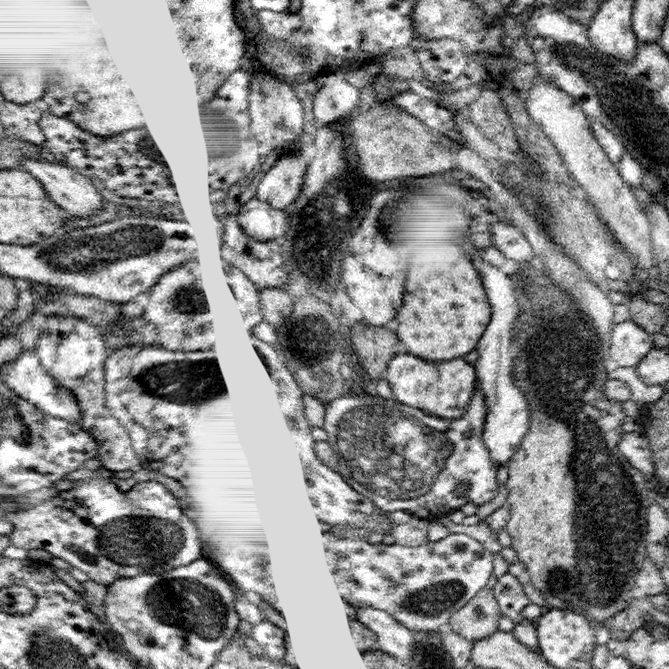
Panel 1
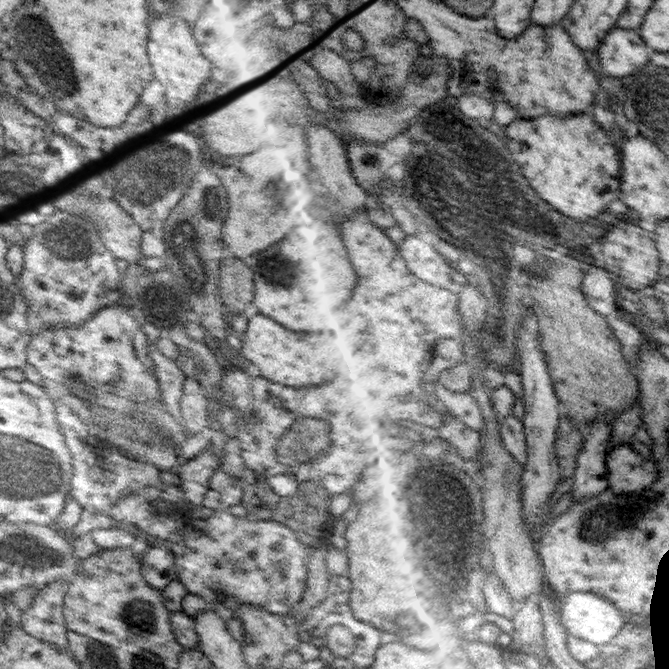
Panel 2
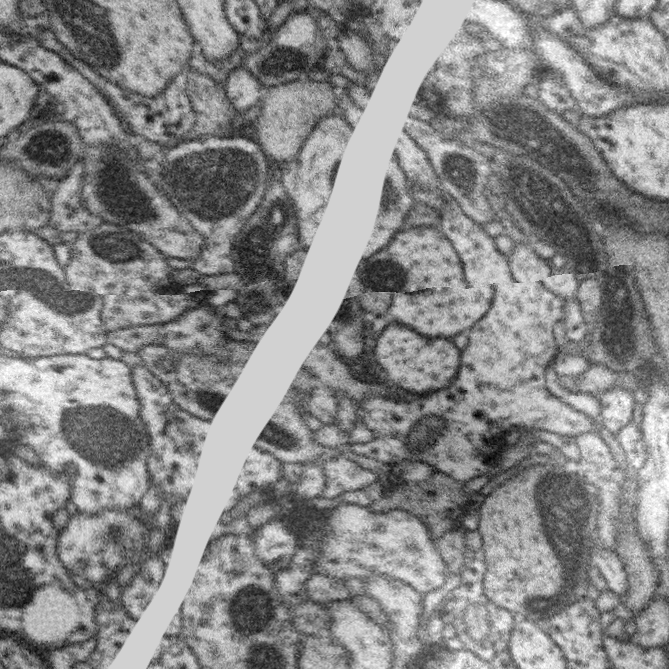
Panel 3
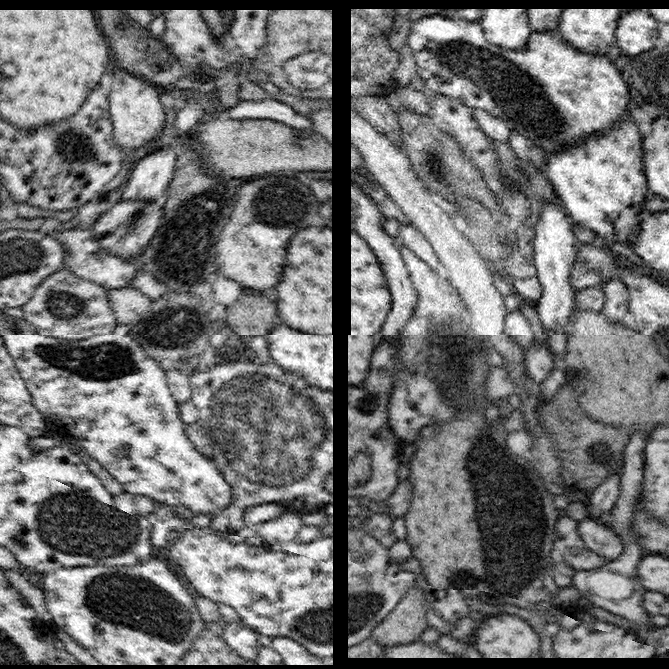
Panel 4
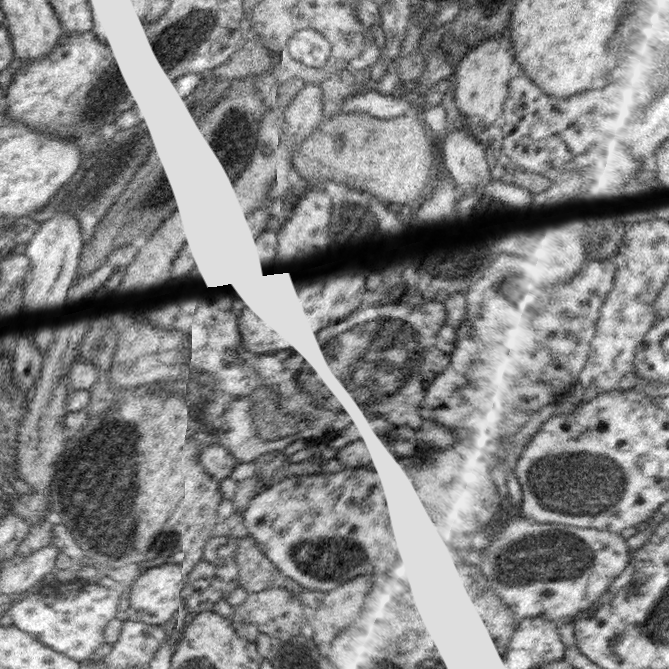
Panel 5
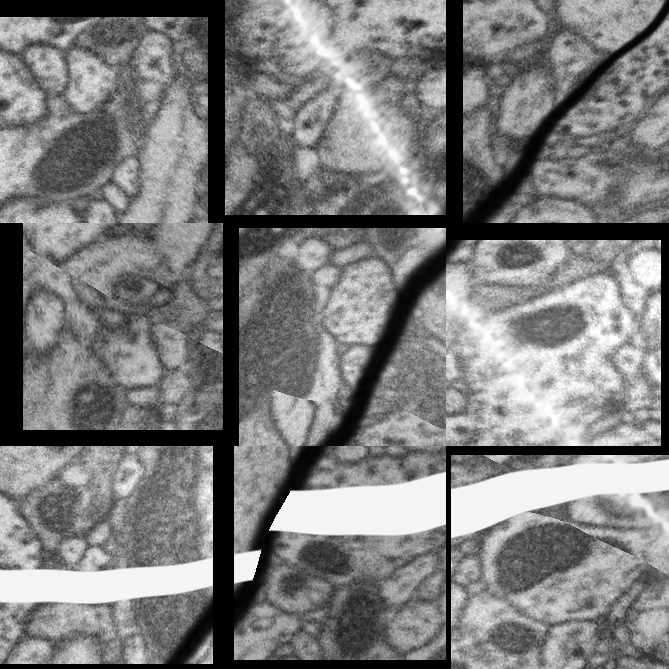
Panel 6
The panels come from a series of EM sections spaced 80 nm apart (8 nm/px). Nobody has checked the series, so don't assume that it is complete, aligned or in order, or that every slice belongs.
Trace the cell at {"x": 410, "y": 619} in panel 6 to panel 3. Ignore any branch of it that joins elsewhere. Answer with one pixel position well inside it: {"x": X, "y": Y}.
{"x": 323, "y": 661}

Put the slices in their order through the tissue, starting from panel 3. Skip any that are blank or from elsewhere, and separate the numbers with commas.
3, 2, 5, 4, 1, 6

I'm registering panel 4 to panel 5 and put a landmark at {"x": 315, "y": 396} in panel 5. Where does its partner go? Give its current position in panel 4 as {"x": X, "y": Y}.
{"x": 304, "y": 454}

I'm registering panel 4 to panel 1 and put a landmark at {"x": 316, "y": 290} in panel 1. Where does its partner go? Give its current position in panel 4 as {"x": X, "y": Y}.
{"x": 186, "y": 280}

